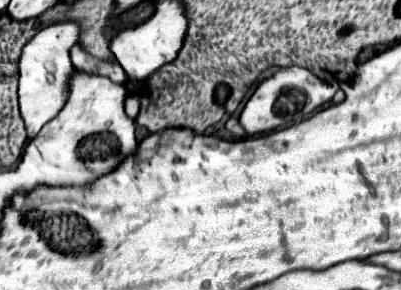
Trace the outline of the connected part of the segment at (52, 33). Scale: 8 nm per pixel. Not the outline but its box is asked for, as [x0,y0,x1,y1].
[19,22,79,138]

